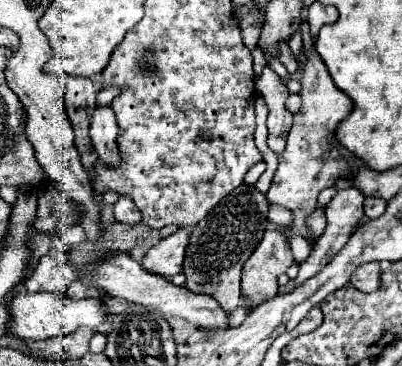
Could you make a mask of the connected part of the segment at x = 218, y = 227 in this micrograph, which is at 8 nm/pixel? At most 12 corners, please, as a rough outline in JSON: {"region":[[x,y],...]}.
{"region":[[253,185],[229,193],[189,237],[185,287],[225,313],[267,223]]}

